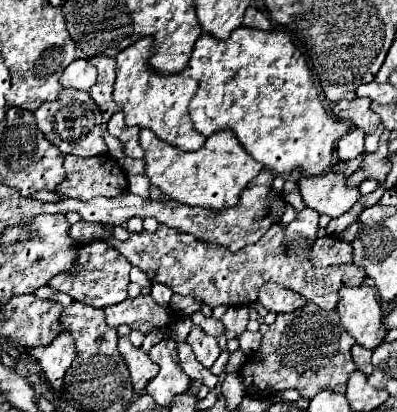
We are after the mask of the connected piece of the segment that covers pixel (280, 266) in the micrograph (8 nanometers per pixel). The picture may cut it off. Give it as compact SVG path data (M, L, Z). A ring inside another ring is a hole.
M86 220L72 224L68 234L80 244L84 244L84 240L108 240L108 244L118 248L132 266L138 266L142 272L146 272L152 282L162 282L182 296L194 294L210 308L222 304L250 306L256 302L258 290L264 282L276 282L284 288L300 292L308 302L314 302L324 310L334 310L340 300L338 290L342 286L360 286L366 278L364 268L356 266L352 260L352 244L336 236L318 238L316 248L312 250L308 260L292 260L282 252L284 228L280 224L274 224L268 234L264 234L256 242L256 248L244 248L244 252L238 254L224 252L220 244L204 244L196 236L178 232L164 224L160 224L154 234L130 234L126 242L120 242L110 236L102 224L92 224Z

